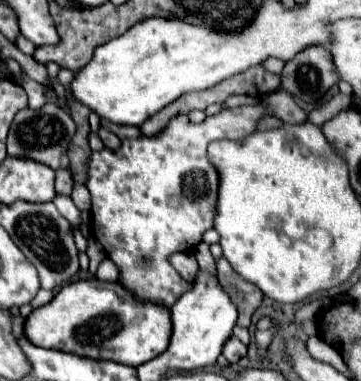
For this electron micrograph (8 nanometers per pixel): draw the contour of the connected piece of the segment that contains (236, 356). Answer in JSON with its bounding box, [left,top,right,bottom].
[223,337,247,363]

